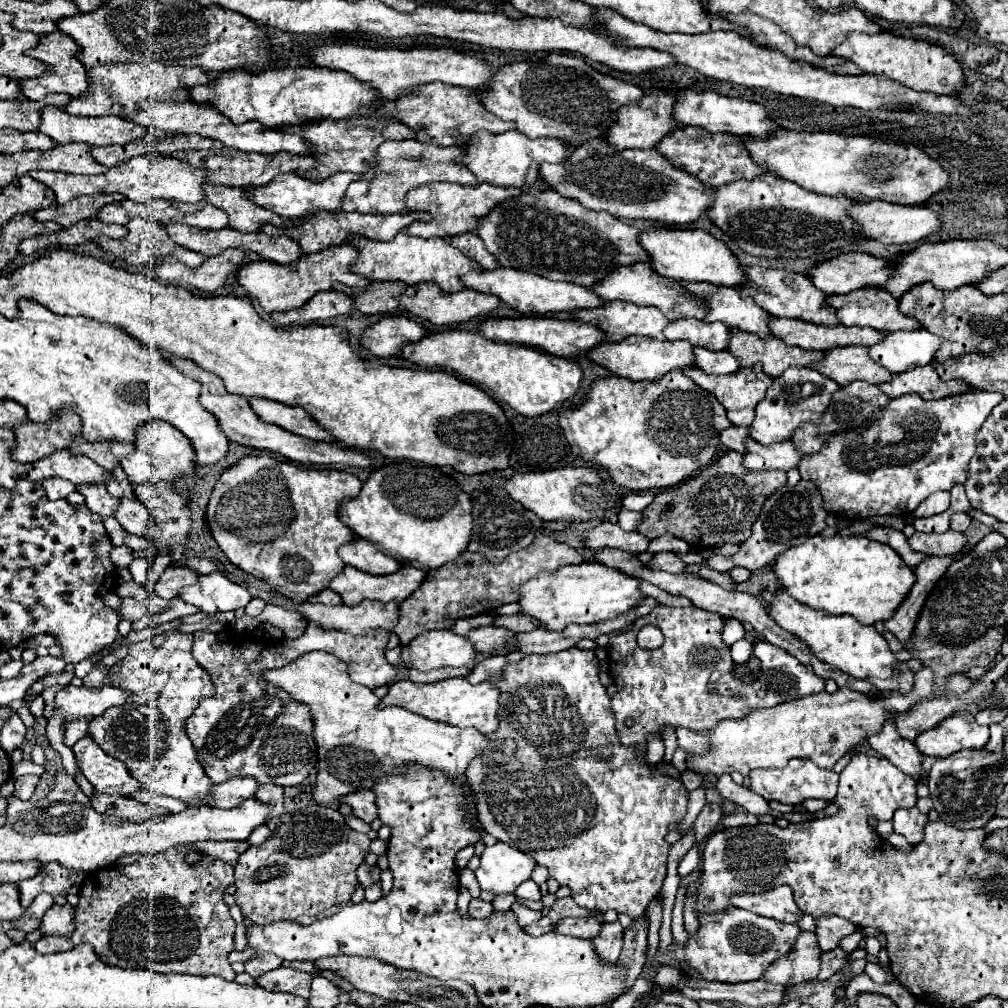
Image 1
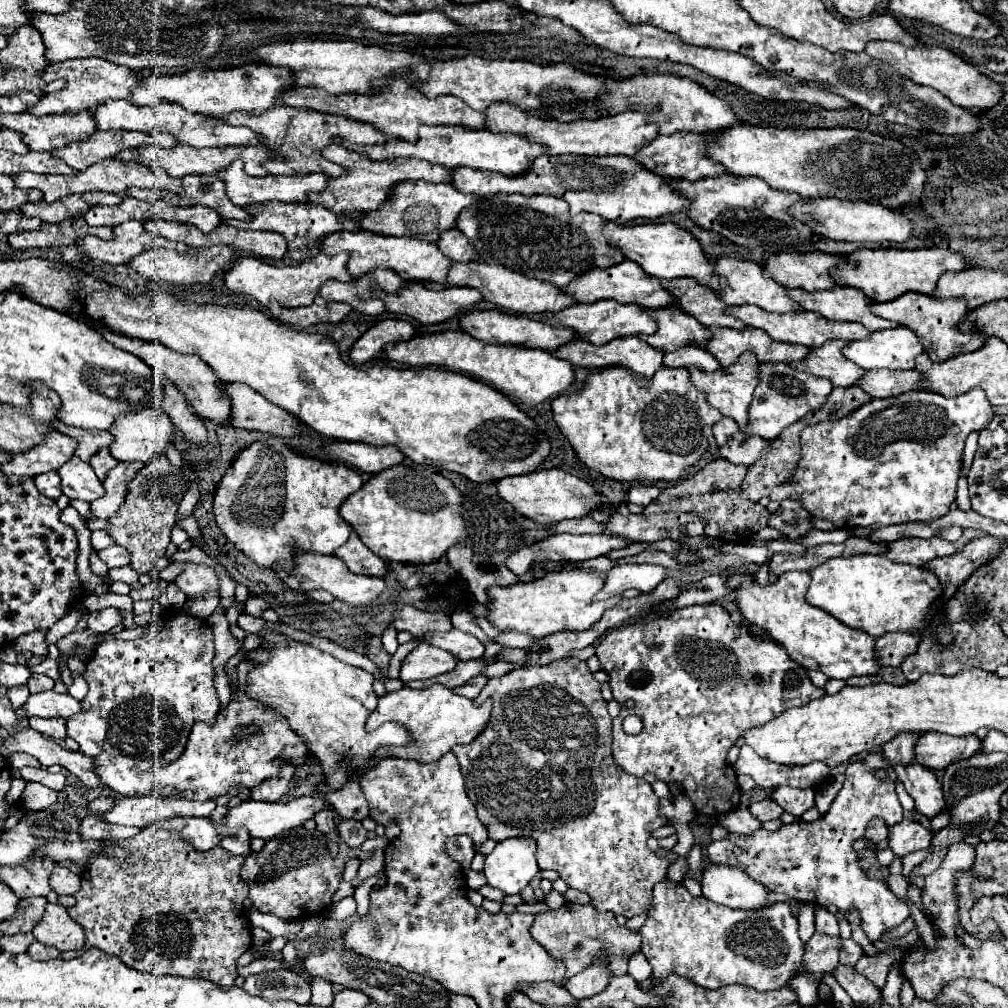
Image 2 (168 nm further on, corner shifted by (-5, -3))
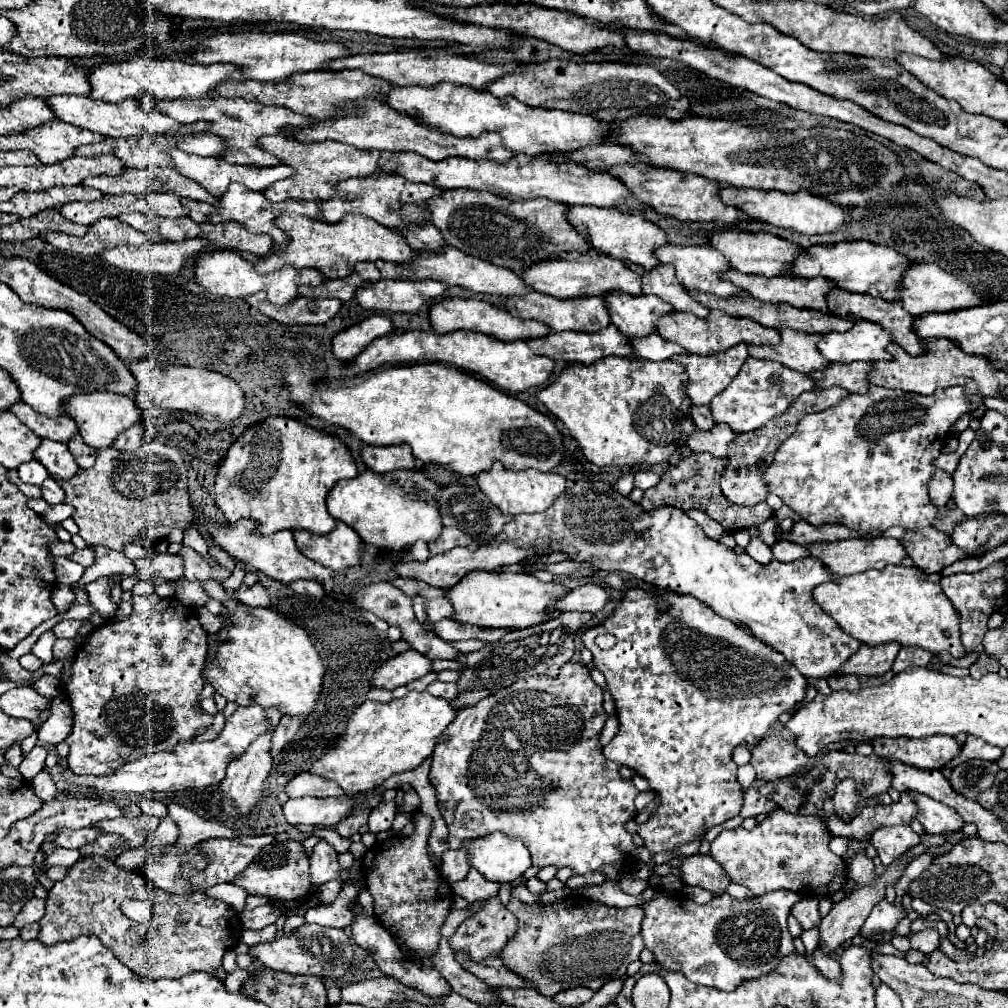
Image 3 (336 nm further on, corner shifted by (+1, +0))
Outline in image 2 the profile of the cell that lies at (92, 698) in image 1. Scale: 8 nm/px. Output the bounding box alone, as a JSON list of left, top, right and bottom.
[25,690,83,720]

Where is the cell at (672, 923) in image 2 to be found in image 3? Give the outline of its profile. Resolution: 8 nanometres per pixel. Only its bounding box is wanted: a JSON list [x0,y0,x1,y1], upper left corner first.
[641,891,801,991]

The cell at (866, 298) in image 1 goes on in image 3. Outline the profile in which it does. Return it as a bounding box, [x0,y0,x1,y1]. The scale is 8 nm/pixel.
[723,269,837,313]

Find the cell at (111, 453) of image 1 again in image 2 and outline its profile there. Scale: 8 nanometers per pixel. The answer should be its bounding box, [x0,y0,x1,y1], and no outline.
[53,420,113,462]

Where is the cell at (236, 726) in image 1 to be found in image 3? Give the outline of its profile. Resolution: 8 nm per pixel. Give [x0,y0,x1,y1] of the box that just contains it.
[63,705,269,793]

